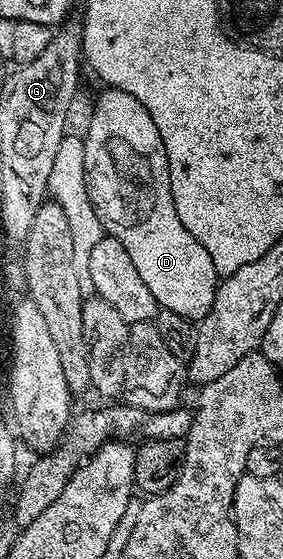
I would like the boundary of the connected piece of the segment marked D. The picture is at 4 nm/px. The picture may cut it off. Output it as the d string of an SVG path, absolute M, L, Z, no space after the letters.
M117 88L103 91L94 102L94 115L86 126L86 142L81 143L86 191L94 206L93 217L106 229L103 231L109 237L124 244L124 252L128 252L136 272L140 272L144 284L148 284L148 292L156 296L161 309L171 310L191 320L205 319L214 303L220 276L204 244L200 244L200 240L196 240L196 236L180 224L180 216L176 216L176 204L172 200L170 187L170 165L160 132L148 108L144 108L136 96Z

